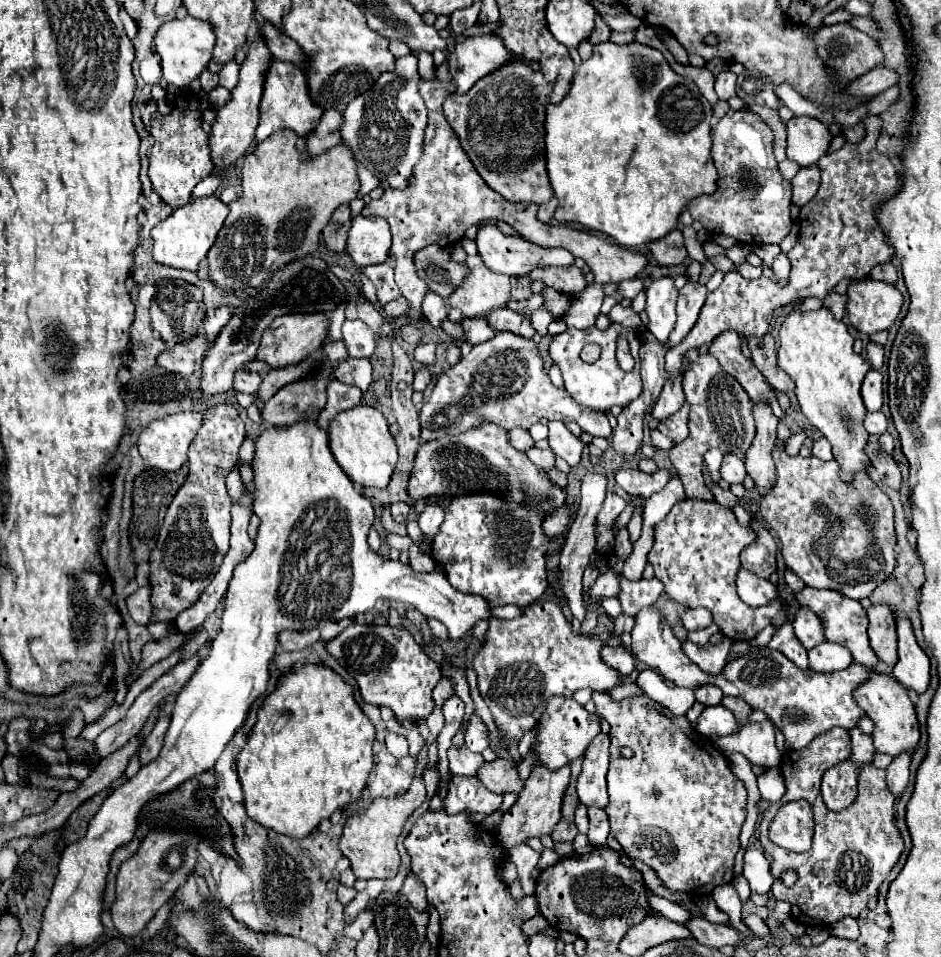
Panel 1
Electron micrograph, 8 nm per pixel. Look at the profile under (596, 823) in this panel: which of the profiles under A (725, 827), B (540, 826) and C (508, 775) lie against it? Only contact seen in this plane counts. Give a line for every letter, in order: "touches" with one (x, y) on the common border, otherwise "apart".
A: touches (608, 820)
B: apart
C: apart

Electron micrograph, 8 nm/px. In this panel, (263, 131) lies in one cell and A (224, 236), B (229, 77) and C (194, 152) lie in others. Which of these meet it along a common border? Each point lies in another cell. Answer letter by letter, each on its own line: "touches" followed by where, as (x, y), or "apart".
A: touches (279, 131)
B: apart
C: apart

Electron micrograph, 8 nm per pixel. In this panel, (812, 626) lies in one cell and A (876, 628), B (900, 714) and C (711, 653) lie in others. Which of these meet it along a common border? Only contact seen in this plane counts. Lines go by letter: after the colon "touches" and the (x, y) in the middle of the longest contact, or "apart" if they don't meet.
A: apart
B: apart
C: apart

